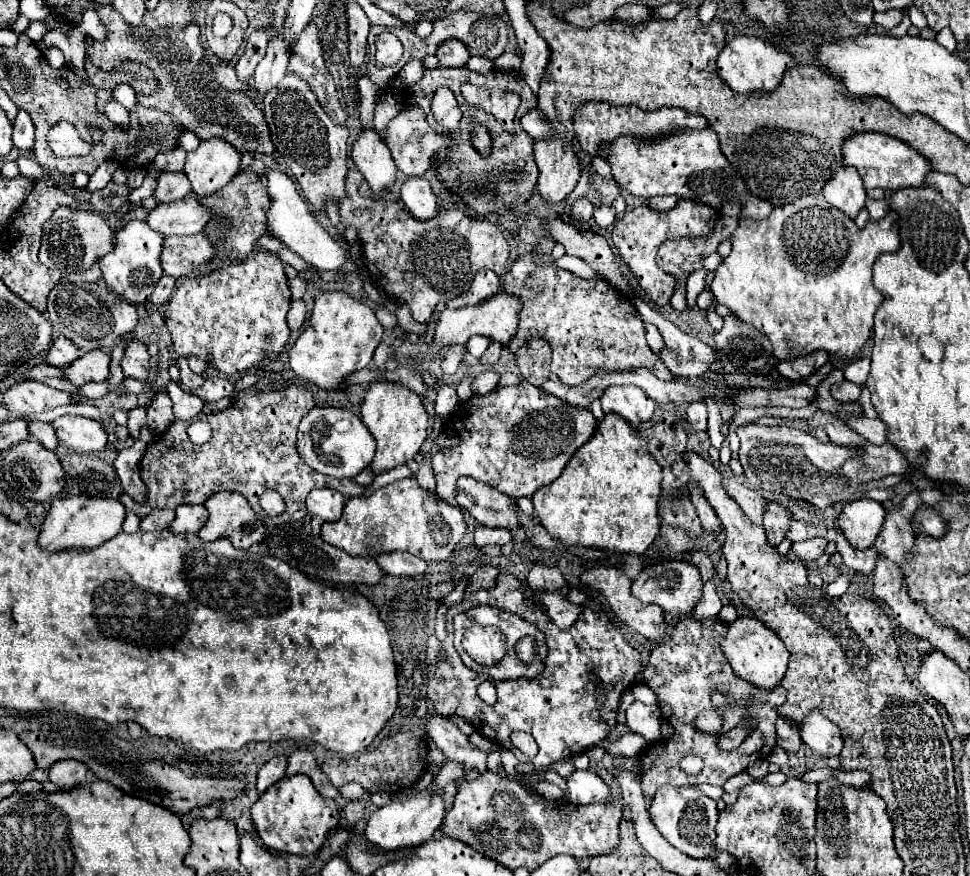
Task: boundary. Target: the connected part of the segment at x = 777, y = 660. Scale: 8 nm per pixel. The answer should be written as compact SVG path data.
M737 617L733 623L729 623L727 635L719 643L719 647L727 657L727 661L731 663L735 675L757 687L763 687L763 689L777 687L787 671L789 651L785 649L783 641L777 637L777 633L771 631L763 621L755 617Z

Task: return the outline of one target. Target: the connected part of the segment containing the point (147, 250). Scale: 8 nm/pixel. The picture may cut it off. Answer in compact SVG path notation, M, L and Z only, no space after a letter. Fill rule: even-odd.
M137 219L129 221L117 233L117 247L115 247L115 251L105 255L99 261L105 285L113 293L121 295L129 303L145 303L149 299L149 295L151 295L153 285L163 275L163 269L161 269L161 263L159 263L161 243L163 243L163 235L157 235L157 231L153 231L145 221L137 221Z

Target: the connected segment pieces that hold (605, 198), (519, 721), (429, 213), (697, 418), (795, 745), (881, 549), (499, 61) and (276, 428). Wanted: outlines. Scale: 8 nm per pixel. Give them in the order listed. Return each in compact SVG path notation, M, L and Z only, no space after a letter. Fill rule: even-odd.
M573 139L573 149L575 149L575 155L577 155L577 161L581 165L581 179L579 179L579 185L575 187L575 191L565 199L565 205L563 207L571 207L571 203L575 203L581 197L585 197L589 203L593 203L593 207L613 205L615 197L621 195L621 189L617 187L617 183L601 177L599 173L595 173L591 169L593 155L585 153L579 147L579 141L577 139Z
M499 575L495 589L477 591L467 601L451 607L447 611L447 639L437 647L435 637L431 637L427 641L425 661L429 665L427 697L433 701L435 711L439 715L459 715L467 719L477 733L491 741L497 741L499 745L509 749L519 761L525 761L525 755L511 745L509 735L513 731L527 731L539 745L539 753L533 757L533 767L537 771L547 771L551 763L579 755L589 747L597 745L601 739L605 739L605 735L617 725L615 715L623 691L635 681L637 673L643 669L639 653L625 641L621 633L617 633L609 625L609 619L603 613L601 603L597 599L589 599L583 605L579 621L569 631L559 631L553 627L547 613L541 611L525 591L521 591L521 585L515 579L515 575ZM477 605L489 605L501 611L515 611L521 619L535 623L547 635L549 645L545 669L537 679L493 681L497 689L495 705L487 705L477 697L477 687L483 683L483 679L489 677L481 677L479 673L471 671L459 659L457 649L451 643L451 623L455 613L467 611ZM441 651L445 653L445 657L441 657ZM593 675L597 675L605 683L605 703L597 703L593 695Z
M413 177L407 179L401 185L401 199L405 201L405 207L421 221L429 221L435 219L439 213L437 207L437 199L431 191L431 185L427 179L423 177Z
M693 403L687 407L687 421L695 431L707 429L707 405L705 403Z
M777 719L777 745L785 751L797 751L803 741L799 735L799 725L789 723L789 719Z
M911 491L897 507L897 511L889 511L883 523L881 533L877 535L873 547L877 549L879 555L887 557L889 561L903 565L913 557L913 547L915 547L915 535L913 529L909 527L911 513L919 507L919 491Z
M517 51L517 53L503 53L501 57L497 57L494 60L494 68L499 71L515 71L521 67L523 63L523 55Z
M297 385L273 393L239 393L235 403L223 411L205 417L201 413L197 417L207 419L213 427L213 439L201 447L191 443L187 435L191 421L173 421L165 431L167 439L159 439L149 445L145 451L147 457L141 459L141 479L147 487L147 501L137 503L129 495L121 495L121 503L139 517L145 517L151 509L173 509L181 503L201 505L219 491L237 491L249 499L249 505L259 517L265 519L265 525L279 525L305 517L305 497L311 489L331 487L341 491L345 497L361 495L363 487L355 481L319 475L299 457L295 449L297 425L313 407L315 403L311 393ZM267 489L275 489L287 505L287 509L277 517L267 517L257 505L259 495Z

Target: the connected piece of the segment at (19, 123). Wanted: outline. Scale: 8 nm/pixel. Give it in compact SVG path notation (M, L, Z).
M25 111L17 113L17 119L13 123L13 143L21 151L31 151L33 149L33 123Z

